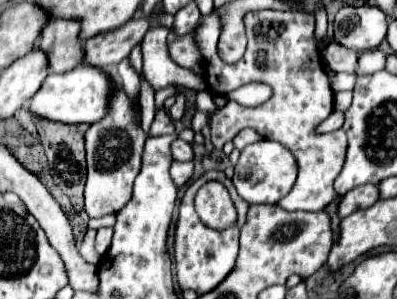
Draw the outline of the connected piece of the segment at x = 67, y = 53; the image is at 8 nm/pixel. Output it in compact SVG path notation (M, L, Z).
M50 20L36 44L48 58L48 70L54 74L68 72L82 62L82 42L78 40L78 22Z

